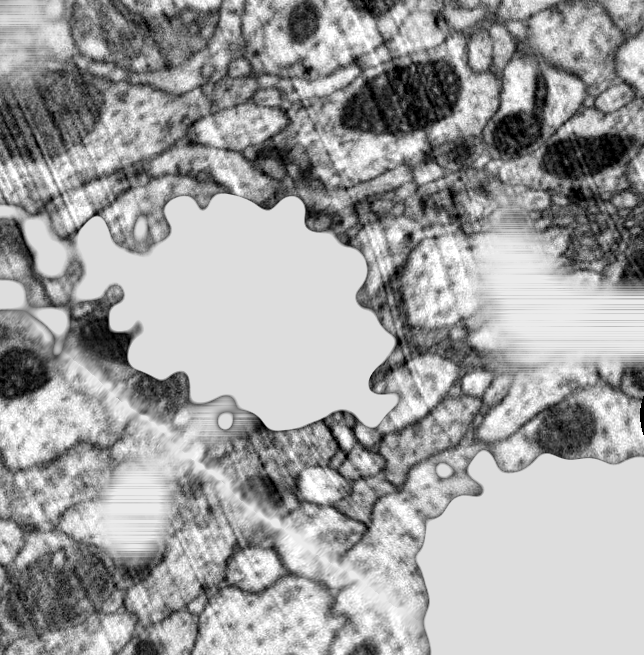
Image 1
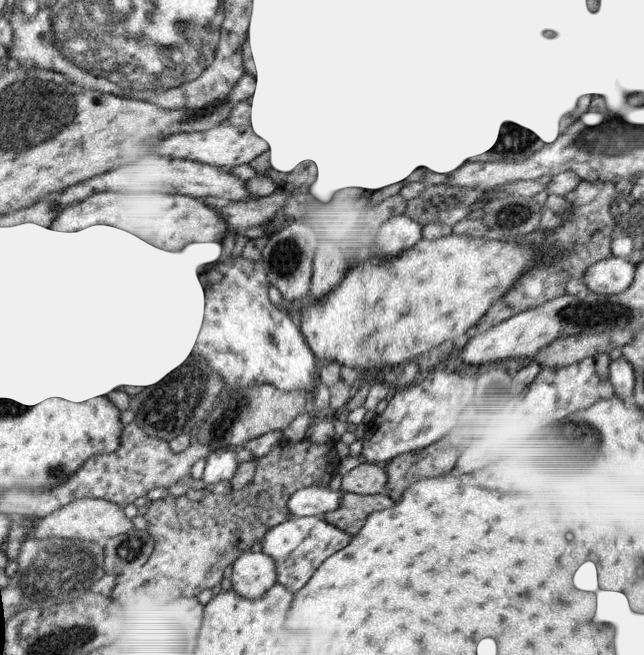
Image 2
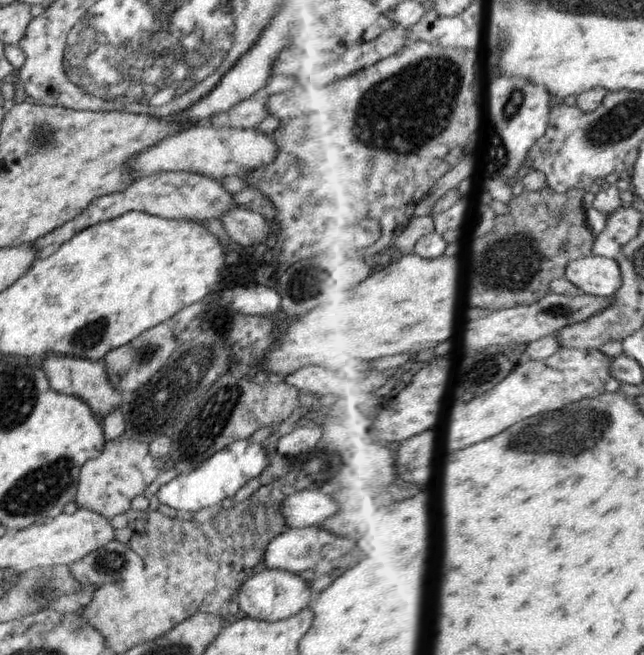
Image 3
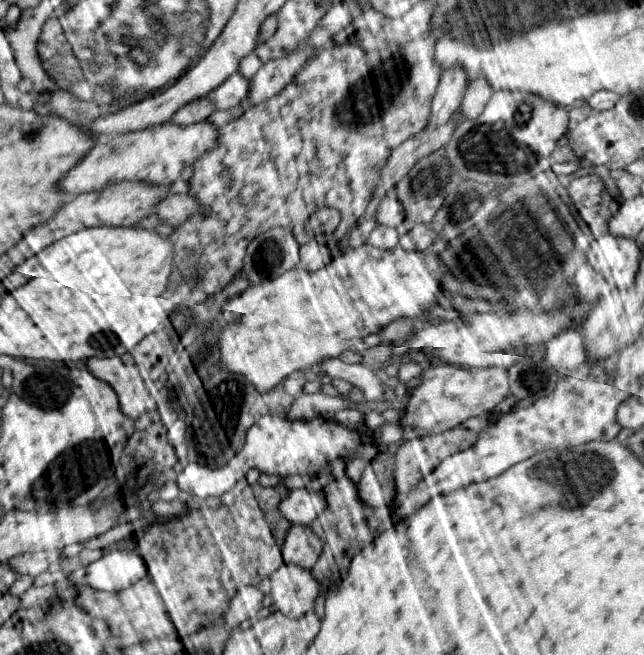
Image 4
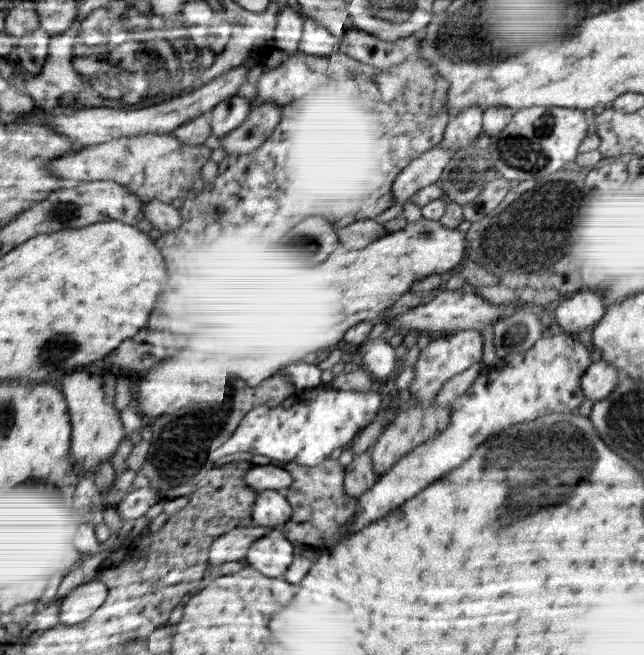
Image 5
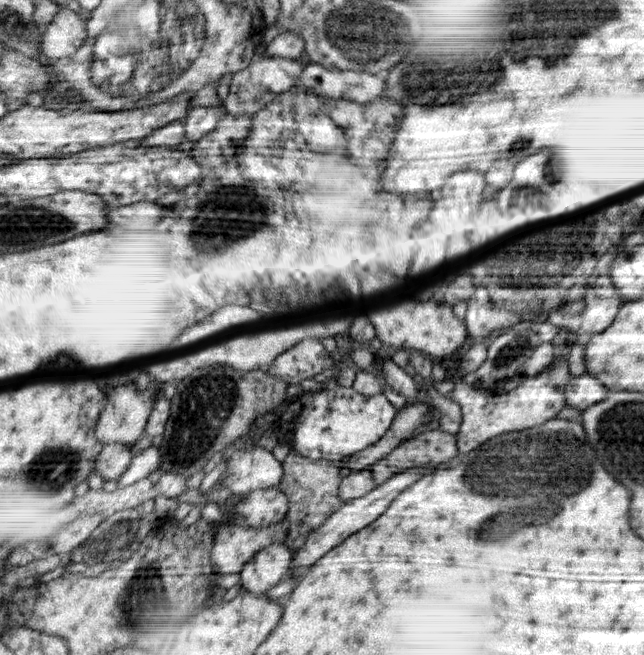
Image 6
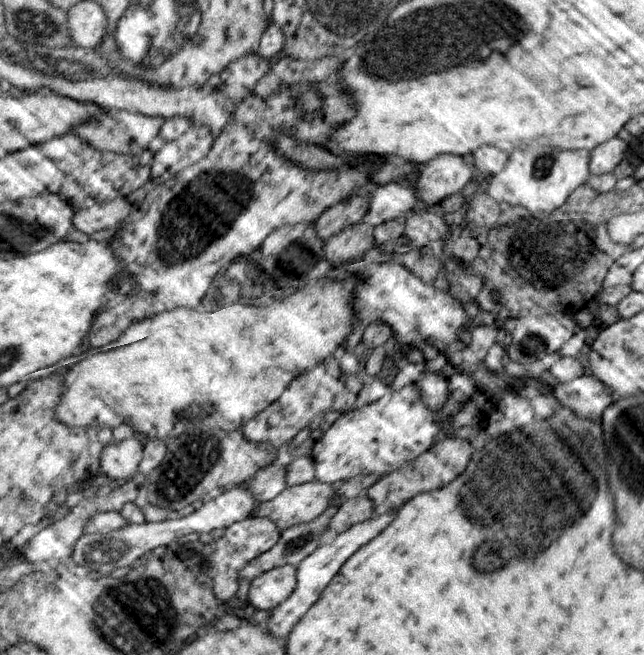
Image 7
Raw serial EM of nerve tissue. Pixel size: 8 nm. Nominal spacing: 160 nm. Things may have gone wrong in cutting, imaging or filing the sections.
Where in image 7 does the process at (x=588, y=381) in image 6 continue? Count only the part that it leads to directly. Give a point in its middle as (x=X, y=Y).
(x=590, y=396)

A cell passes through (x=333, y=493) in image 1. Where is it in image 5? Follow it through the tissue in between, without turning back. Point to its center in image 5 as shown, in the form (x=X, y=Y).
(x=262, y=477)

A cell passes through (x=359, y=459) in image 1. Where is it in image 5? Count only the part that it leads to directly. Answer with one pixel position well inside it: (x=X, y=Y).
(x=360, y=474)

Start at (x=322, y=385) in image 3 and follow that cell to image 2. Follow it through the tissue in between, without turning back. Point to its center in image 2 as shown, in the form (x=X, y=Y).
(x=234, y=325)

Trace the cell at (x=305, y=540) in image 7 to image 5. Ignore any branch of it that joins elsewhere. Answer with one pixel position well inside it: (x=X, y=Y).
(x=232, y=545)

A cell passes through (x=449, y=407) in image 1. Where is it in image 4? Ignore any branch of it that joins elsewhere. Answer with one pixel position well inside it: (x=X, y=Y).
(x=416, y=460)

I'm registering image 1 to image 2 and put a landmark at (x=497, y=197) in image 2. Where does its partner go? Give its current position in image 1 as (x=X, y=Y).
(x=488, y=203)

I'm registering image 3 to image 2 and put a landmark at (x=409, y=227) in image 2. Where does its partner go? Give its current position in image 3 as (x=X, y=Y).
(x=434, y=247)

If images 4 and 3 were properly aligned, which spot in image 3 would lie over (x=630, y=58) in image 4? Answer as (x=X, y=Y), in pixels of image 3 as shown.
(x=621, y=64)

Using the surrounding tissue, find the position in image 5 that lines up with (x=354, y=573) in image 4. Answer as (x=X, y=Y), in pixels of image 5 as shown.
(x=342, y=548)

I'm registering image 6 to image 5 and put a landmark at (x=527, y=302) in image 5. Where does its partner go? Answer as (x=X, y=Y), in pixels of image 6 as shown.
(x=529, y=321)

